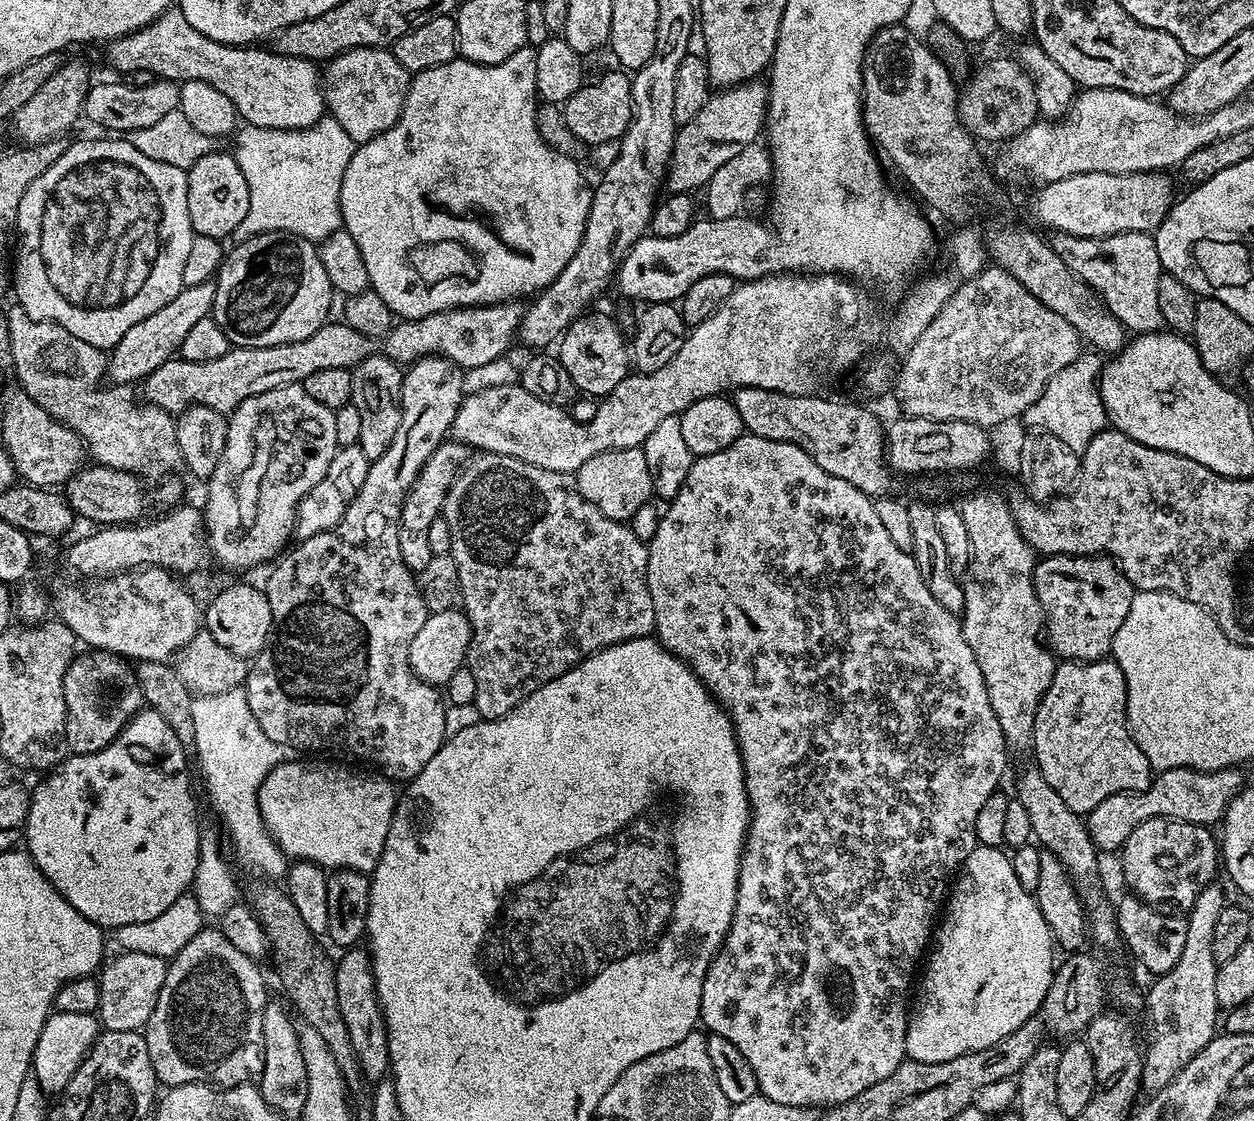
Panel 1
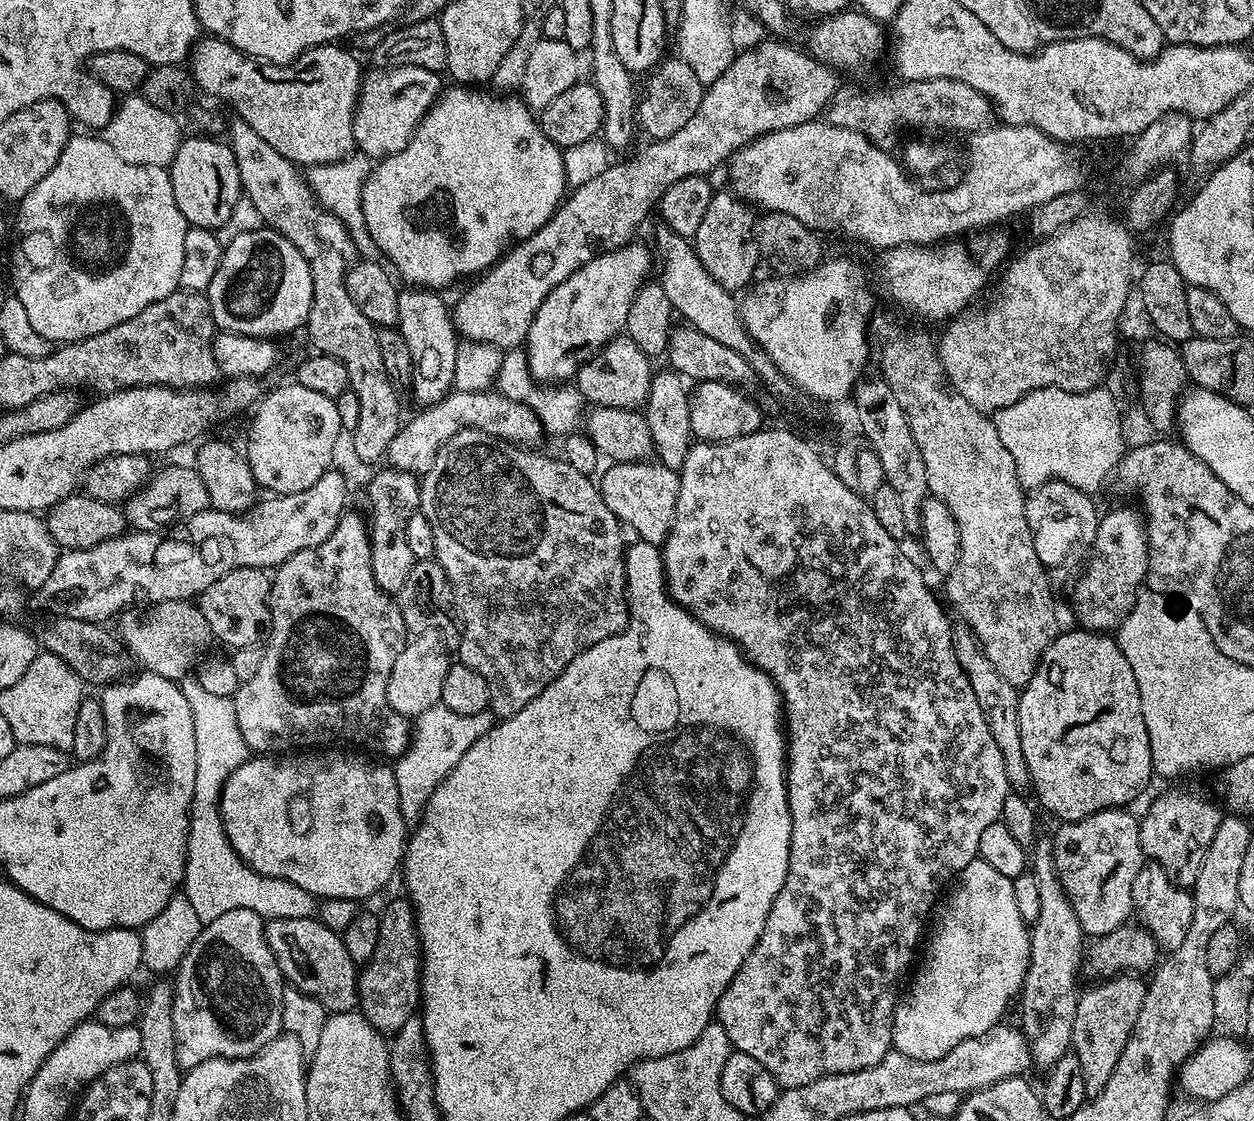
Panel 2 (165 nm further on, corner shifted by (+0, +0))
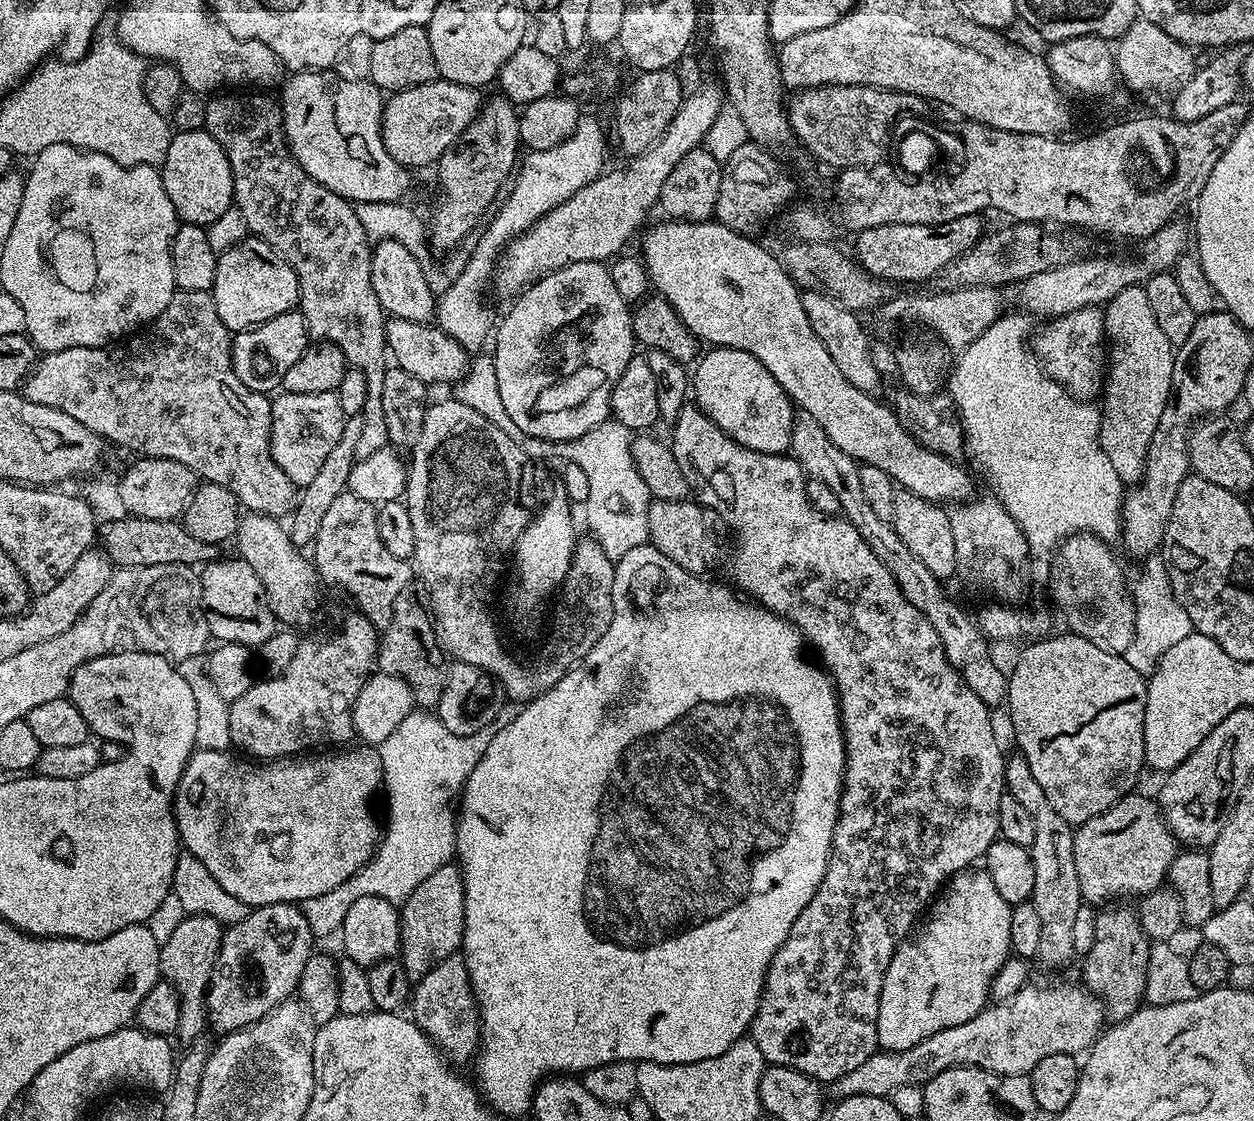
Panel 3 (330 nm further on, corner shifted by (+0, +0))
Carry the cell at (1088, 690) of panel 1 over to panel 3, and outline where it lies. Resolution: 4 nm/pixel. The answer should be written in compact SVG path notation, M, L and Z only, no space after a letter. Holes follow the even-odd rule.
M1056 635L1031 641L1012 672L1010 668L1006 709L1020 747L1019 755L1026 758L1034 782L1042 786L1050 806L1062 814L1067 824L1079 826L1129 795L1140 771L1145 771L1144 711L1148 685L1121 653L1102 650L1102 646L1094 646L1094 642L1086 642L1081 636Z

